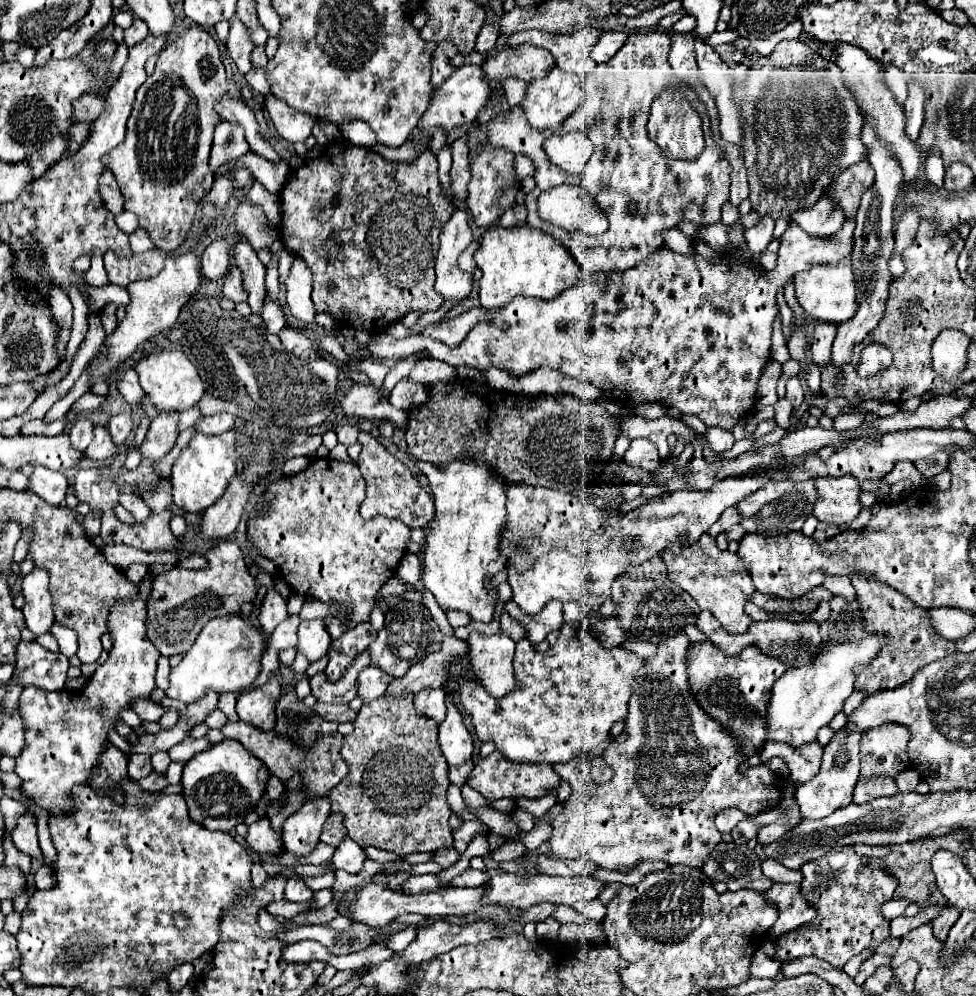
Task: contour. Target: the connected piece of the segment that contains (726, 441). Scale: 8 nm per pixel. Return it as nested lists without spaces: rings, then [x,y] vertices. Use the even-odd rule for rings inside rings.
[[[709,428],[706,432],[706,439],[711,444],[711,450],[717,452],[717,454],[727,452],[735,444],[733,434],[727,432],[727,430],[721,430],[721,428]]]

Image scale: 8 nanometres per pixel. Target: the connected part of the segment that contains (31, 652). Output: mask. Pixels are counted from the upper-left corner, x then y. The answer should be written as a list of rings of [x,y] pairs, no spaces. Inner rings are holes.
[[[19,642],[15,678],[23,686],[45,688],[47,692],[67,690],[69,660],[61,652],[53,654],[37,642]]]

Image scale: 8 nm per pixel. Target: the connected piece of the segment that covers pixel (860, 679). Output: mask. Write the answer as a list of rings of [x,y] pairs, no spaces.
[[[851,576],[851,584],[857,592],[863,630],[869,634],[881,634],[887,638],[877,658],[871,660],[871,664],[865,664],[865,666],[861,664],[861,668],[857,668],[855,690],[861,690],[867,696],[871,696],[881,690],[899,688],[901,684],[909,682],[913,674],[923,666],[927,666],[929,662],[943,660],[945,656],[955,652],[955,642],[937,636],[931,628],[927,610],[917,608],[907,596],[895,592],[887,584],[877,582],[875,578],[861,580],[861,576]]]

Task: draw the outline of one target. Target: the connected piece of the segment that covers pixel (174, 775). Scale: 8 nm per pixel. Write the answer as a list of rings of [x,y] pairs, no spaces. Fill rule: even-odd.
[[[171,762],[169,764],[169,768],[167,768],[167,780],[169,780],[169,784],[179,784],[179,780],[181,780],[181,772],[183,772],[183,762]]]

